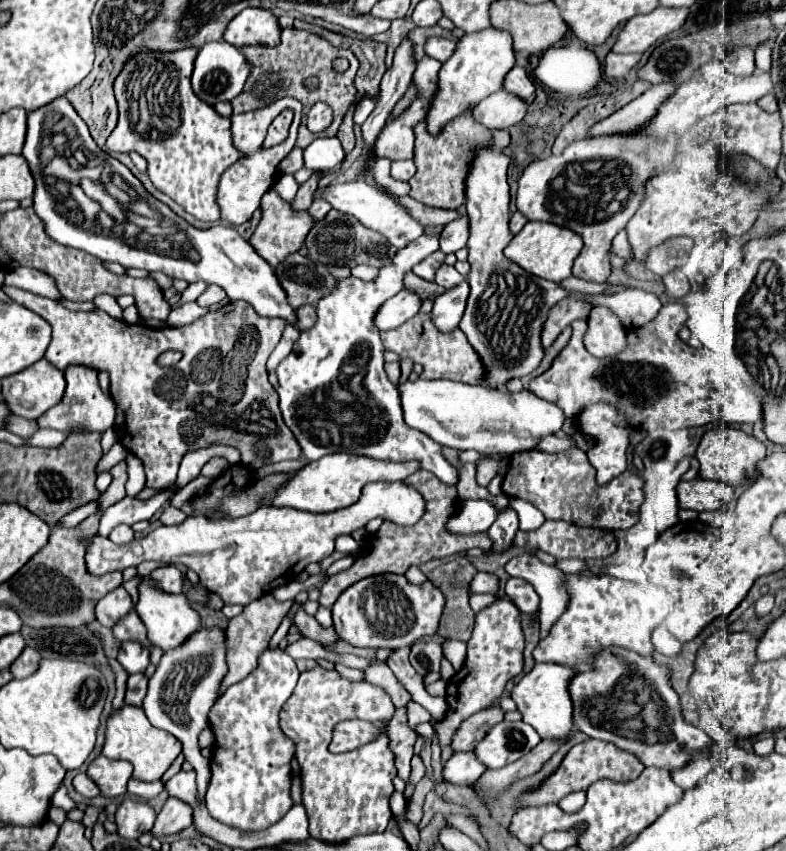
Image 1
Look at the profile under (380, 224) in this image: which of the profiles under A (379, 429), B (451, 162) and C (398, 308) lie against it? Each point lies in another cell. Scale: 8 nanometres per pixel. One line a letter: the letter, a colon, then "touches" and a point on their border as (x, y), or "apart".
A: touches (412, 242)
B: touches (409, 211)
C: apart

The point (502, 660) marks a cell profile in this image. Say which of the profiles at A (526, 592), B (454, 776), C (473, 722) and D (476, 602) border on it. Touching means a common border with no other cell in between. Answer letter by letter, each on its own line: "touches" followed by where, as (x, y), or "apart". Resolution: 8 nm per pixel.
A: touches (512, 602)
B: touches (449, 759)
C: touches (467, 718)
D: touches (487, 605)

